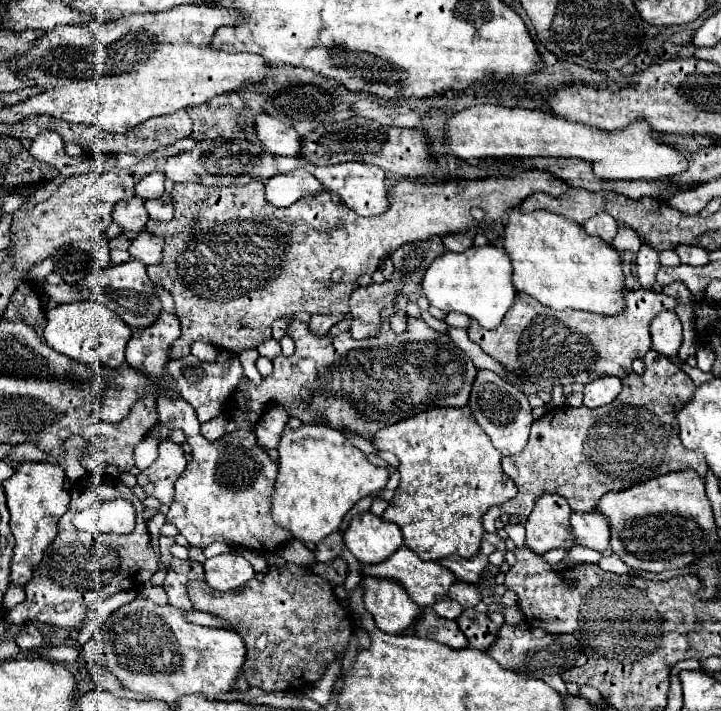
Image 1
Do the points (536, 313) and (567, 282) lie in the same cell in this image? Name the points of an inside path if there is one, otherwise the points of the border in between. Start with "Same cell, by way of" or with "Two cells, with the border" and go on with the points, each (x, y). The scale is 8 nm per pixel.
Two cells, with the border (516, 292), (531, 295), (531, 297), (537, 299), (544, 306), (559, 311), (574, 309), (601, 315), (616, 315), (624, 310), (625, 290)

